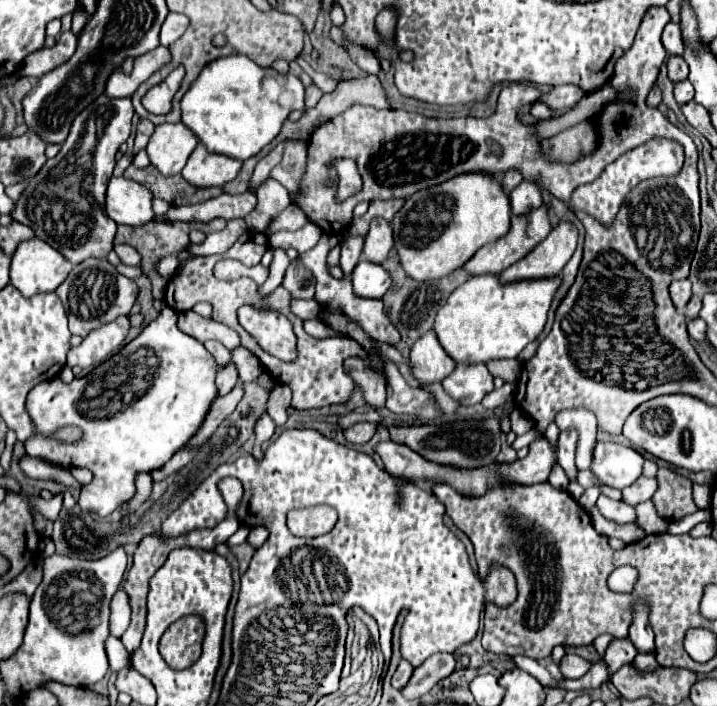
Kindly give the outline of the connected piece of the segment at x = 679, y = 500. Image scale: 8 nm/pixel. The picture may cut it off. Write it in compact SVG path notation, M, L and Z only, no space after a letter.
M660 468L656 472L658 490L652 496L652 502L662 518L684 518L696 512L696 504L692 498L692 482L668 468Z

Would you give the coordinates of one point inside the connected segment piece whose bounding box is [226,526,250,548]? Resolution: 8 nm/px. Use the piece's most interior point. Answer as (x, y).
(239, 536)

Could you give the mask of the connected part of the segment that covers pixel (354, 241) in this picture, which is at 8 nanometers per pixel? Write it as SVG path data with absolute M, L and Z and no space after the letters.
M356 236L356 238L346 238L340 246L342 246L342 256L340 256L340 268L344 272L344 276L350 276L354 266L360 262L360 254L362 254L362 244L364 238Z

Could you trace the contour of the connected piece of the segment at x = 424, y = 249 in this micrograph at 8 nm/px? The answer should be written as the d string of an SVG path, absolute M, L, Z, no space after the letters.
M462 174L444 184L412 194L392 220L394 248L404 272L418 282L438 280L462 268L484 244L496 242L510 228L510 200L498 178Z

